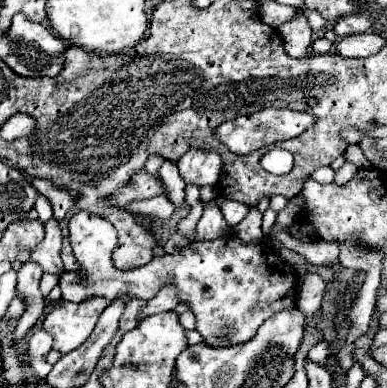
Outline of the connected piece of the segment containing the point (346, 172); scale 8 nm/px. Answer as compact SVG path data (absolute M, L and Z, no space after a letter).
M345 162L345 164L337 170L337 174L335 174L335 184L345 184L347 180L353 178L355 172L357 172L357 166L351 164L351 162Z

